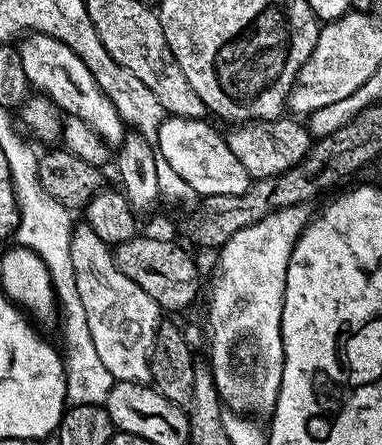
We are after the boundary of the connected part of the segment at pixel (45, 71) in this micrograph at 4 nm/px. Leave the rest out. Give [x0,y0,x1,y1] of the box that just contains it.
[17,32,127,146]

